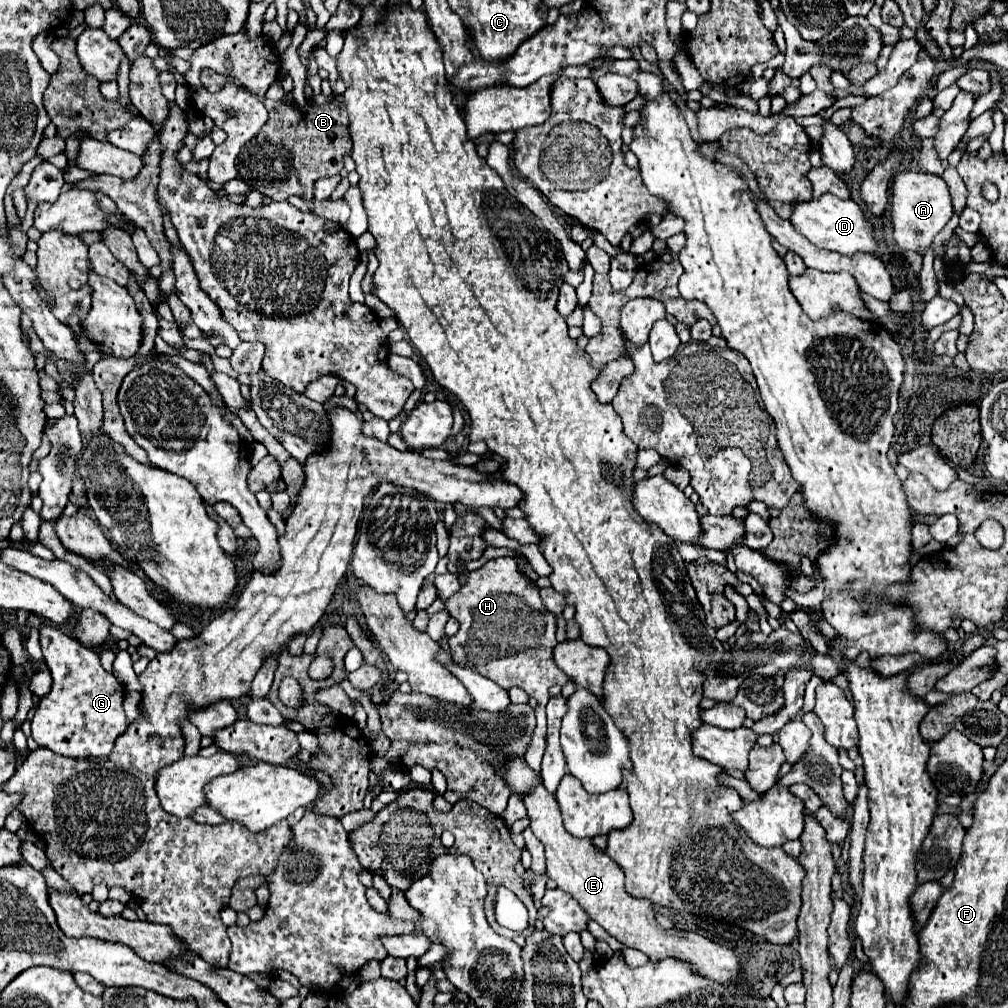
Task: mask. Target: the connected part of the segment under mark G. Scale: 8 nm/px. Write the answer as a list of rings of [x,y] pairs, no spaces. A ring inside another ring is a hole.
[[[44,625],[40,629],[40,645],[54,683],[50,693],[42,697],[36,715],[32,717],[34,741],[66,757],[106,757],[114,747],[116,737],[122,735],[128,725],[122,709],[124,685],[112,673],[102,669],[96,651],[90,651],[58,627]]]

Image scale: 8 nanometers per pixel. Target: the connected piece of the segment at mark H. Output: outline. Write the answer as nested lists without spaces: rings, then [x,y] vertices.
[[[514,557],[490,559],[476,571],[462,567],[460,575],[464,577],[460,591],[446,601],[446,611],[460,623],[460,631],[448,639],[454,661],[492,679],[504,689],[520,687],[536,699],[536,729],[524,759],[530,761],[534,771],[540,771],[546,748],[548,689],[552,685],[564,687],[570,681],[552,661],[552,647],[558,643],[554,635],[556,617],[542,605],[538,589],[530,587],[518,573]]]

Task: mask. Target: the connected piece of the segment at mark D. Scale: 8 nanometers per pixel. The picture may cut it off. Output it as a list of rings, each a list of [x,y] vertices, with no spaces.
[[[822,195],[820,199],[812,199],[808,203],[796,203],[794,213],[790,217],[792,225],[796,227],[798,233],[808,237],[816,247],[832,249],[844,255],[854,255],[858,251],[874,253],[878,249],[878,239],[876,239],[876,229],[860,209],[860,205],[852,199],[838,199],[836,195]]]

